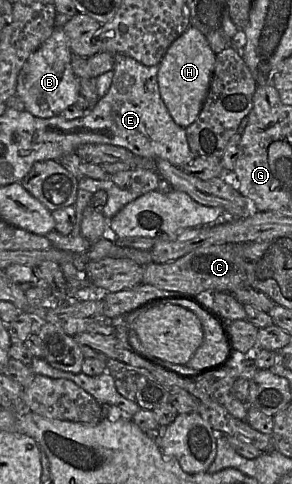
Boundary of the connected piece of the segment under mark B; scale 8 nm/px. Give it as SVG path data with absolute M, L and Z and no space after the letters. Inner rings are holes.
M55 26L50 37L29 56L18 74L16 94L22 99L26 111L35 117L51 118L76 104L79 78L72 70L71 56L72 51L63 28Z

